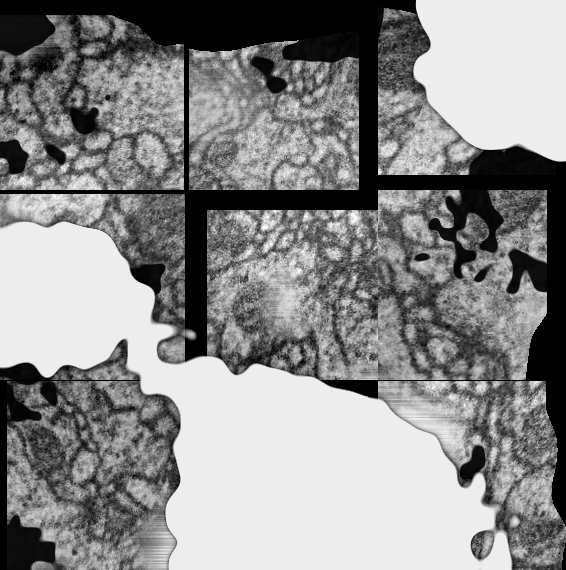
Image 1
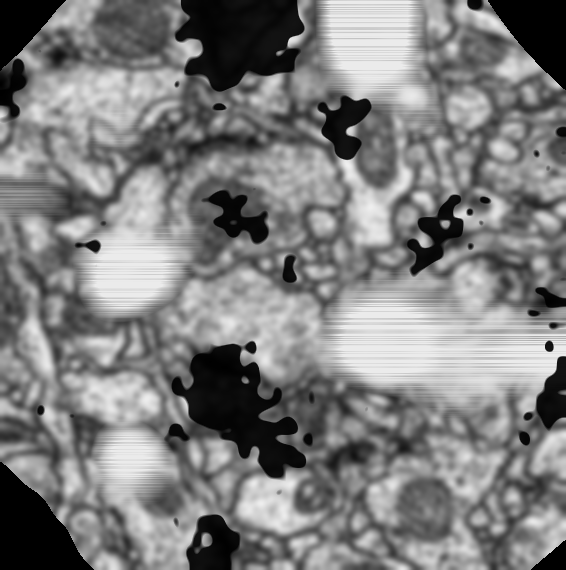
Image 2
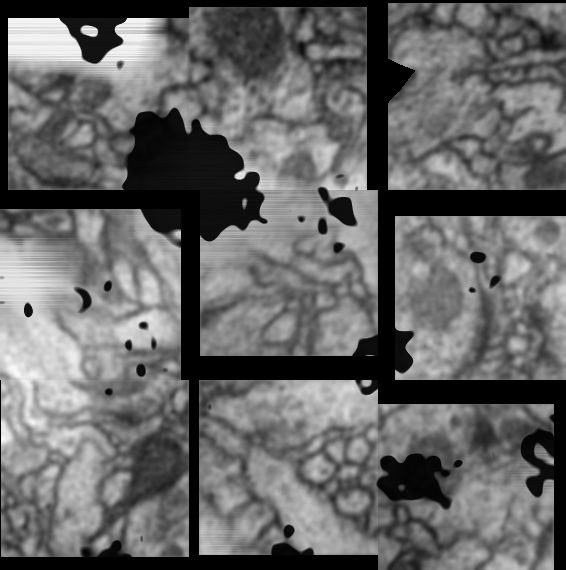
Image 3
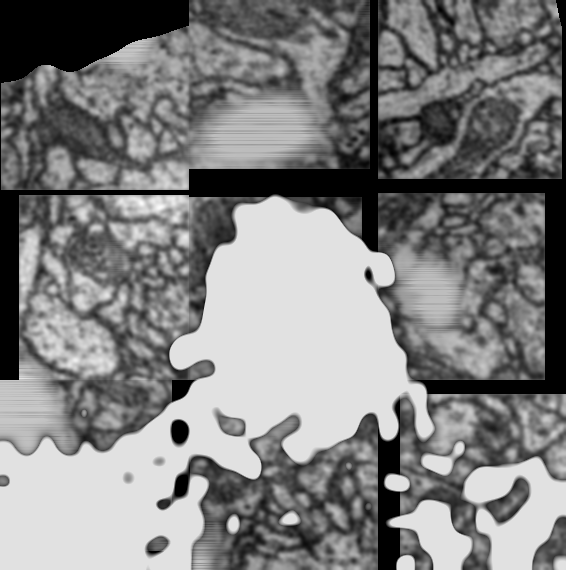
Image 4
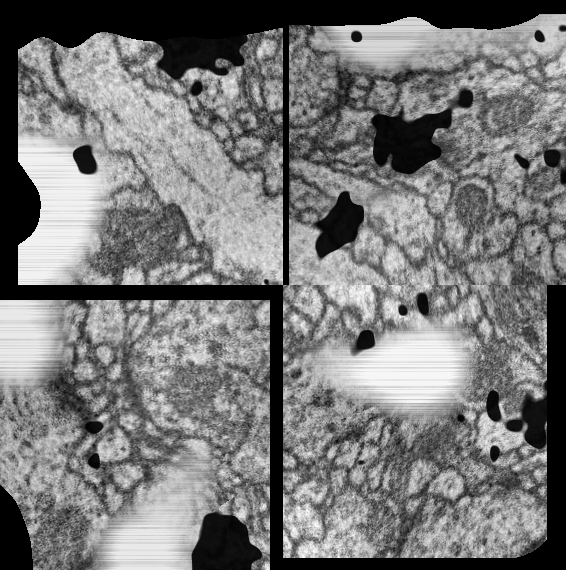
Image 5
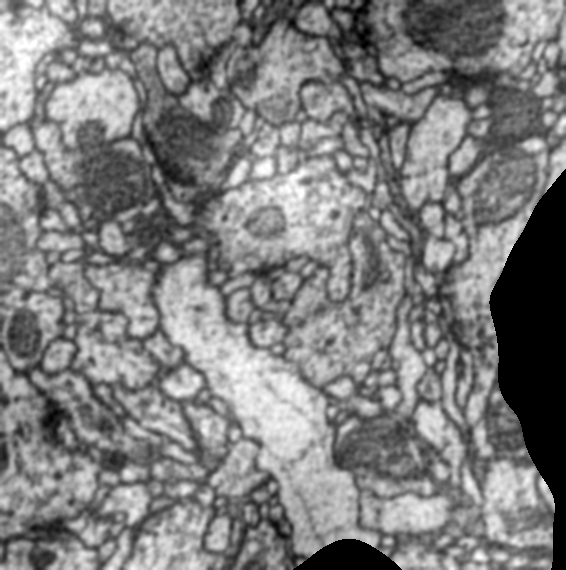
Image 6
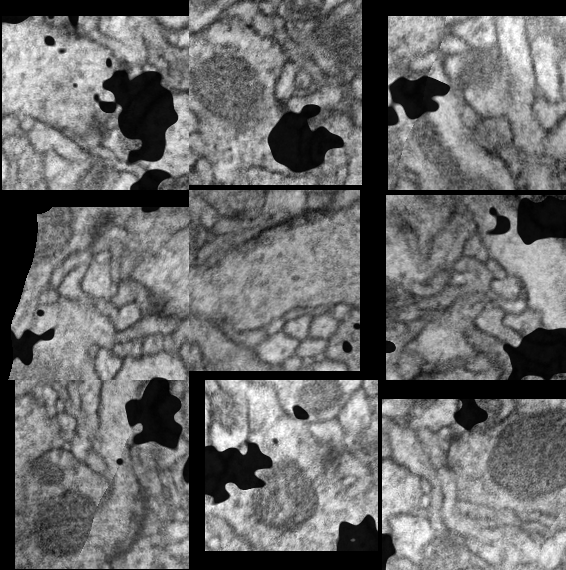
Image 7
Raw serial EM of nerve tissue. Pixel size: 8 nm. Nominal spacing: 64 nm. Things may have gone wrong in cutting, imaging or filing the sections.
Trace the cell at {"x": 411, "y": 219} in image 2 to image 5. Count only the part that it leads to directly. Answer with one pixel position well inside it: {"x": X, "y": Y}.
{"x": 302, "y": 195}

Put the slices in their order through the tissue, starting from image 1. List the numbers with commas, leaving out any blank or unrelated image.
1, 6, 5, 3, 7, 4, 2

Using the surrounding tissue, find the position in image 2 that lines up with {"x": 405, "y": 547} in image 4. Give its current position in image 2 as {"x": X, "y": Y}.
{"x": 474, "y": 413}

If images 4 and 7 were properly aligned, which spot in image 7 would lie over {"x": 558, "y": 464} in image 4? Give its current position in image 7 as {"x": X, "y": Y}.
{"x": 337, "y": 516}

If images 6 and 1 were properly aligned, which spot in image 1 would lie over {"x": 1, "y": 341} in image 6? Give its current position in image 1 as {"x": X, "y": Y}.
{"x": 29, "y": 464}

